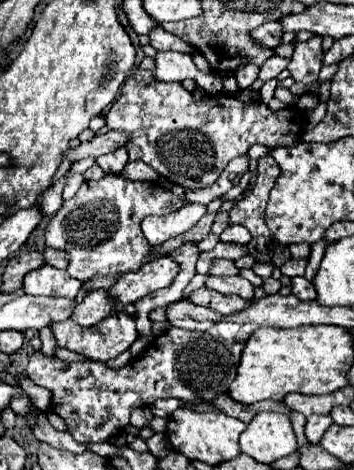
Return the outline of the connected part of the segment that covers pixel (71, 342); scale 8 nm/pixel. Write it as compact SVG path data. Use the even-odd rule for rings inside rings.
M113 312L111 316L107 316L103 322L91 326L91 328L79 328L73 320L65 320L65 322L55 322L51 324L53 336L57 340L57 344L61 348L73 350L77 354L83 354L91 360L99 360L99 362L107 362L109 358L119 356L123 350L127 350L135 340L137 340L137 330L135 330L135 322L133 316L125 314L125 312Z

